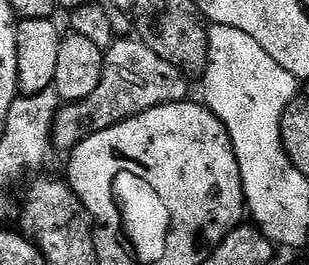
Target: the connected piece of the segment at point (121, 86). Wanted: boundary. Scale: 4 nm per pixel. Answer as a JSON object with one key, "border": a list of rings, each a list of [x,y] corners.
{"border":[[[117,38],[114,39],[111,47],[104,49],[105,61],[103,62],[103,74],[99,78],[99,86],[95,91],[87,94],[87,98],[66,103],[57,110],[57,116],[53,122],[51,144],[64,154],[72,153],[78,144],[83,143],[87,138],[115,126],[132,116],[143,114],[152,108],[158,108],[161,104],[180,104],[188,101],[189,84],[186,73],[180,72],[171,62],[163,62],[155,50],[151,50],[140,38]]]}

